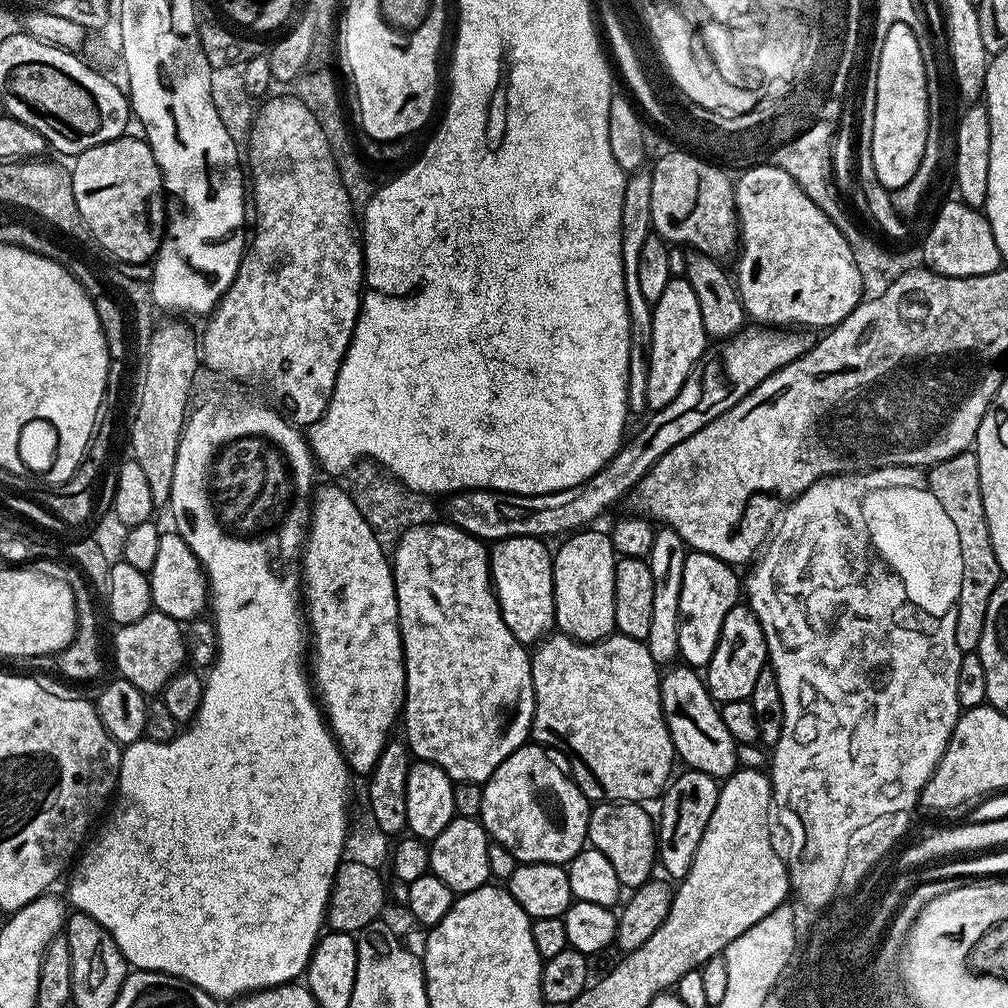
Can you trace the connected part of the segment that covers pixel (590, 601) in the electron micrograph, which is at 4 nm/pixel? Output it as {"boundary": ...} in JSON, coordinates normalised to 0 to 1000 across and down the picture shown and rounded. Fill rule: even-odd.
{"boundary":[[[572,526],[559,537],[556,545],[551,545],[548,554],[548,572],[550,573],[551,622],[561,631],[567,632],[580,639],[599,635],[608,630],[611,614],[609,613],[609,569],[613,549],[607,540],[607,533],[602,527]]]}

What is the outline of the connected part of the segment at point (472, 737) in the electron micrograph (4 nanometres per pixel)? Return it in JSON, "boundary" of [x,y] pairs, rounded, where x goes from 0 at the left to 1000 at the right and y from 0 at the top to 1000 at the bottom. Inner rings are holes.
{"boundary":[[[432,518],[423,521],[413,521],[397,529],[392,537],[393,549],[387,552],[389,572],[393,582],[393,596],[395,597],[395,613],[397,614],[397,636],[401,639],[401,700],[399,703],[399,722],[401,718],[400,733],[403,735],[408,749],[414,755],[422,754],[433,758],[449,776],[461,774],[479,779],[486,773],[490,764],[494,764],[496,757],[510,744],[519,738],[525,737],[528,724],[528,713],[532,703],[532,689],[528,680],[528,656],[526,647],[521,640],[506,629],[506,621],[496,608],[496,598],[492,596],[492,585],[488,582],[488,561],[486,548],[481,537],[474,532],[468,532],[452,523],[447,518]]]}

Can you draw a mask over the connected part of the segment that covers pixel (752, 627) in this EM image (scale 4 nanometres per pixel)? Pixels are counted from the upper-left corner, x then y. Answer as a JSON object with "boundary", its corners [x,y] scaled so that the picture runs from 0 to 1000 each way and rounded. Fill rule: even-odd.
{"boundary":[[[741,601],[726,603],[716,617],[712,641],[700,664],[702,688],[714,698],[743,693],[748,685],[748,677],[752,677],[752,669],[761,659],[762,642],[752,613]]]}

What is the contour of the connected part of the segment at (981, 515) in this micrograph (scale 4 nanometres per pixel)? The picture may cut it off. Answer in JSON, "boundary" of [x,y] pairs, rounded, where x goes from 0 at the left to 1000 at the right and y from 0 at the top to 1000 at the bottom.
{"boundary":[[[961,446],[936,456],[934,460],[924,461],[919,468],[919,480],[928,488],[931,498],[942,512],[942,518],[946,518],[946,526],[950,526],[956,568],[948,604],[947,633],[953,648],[967,647],[972,642],[974,621],[978,621],[978,601],[982,601],[982,589],[986,589],[994,574],[990,554],[982,538],[982,522],[978,518],[967,447]]]}

